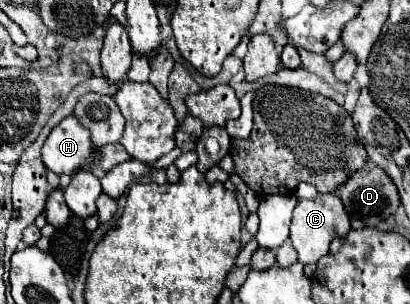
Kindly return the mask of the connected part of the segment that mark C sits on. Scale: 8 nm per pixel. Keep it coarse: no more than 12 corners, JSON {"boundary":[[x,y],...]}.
{"boundary":[[336,195],[301,199],[290,239],[302,263],[318,263],[350,231]]}

